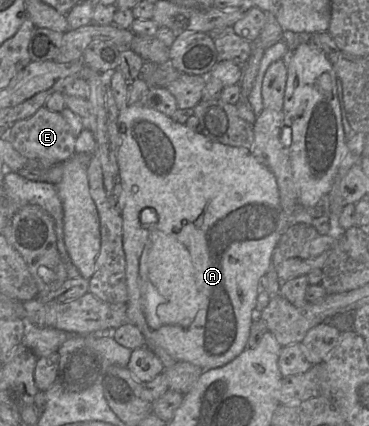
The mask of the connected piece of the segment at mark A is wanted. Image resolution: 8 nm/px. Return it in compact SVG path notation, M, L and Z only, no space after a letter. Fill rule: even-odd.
M128 105L119 111L117 125L120 131L120 145L117 151L119 181L123 188L122 230L123 250L126 261L127 284L127 323L133 323L142 333L147 346L159 346L177 362L186 361L199 366L203 371L222 367L236 358L247 348L250 327L256 318L257 296L262 289L262 278L272 266L272 255L280 237L287 228L297 223L311 224L313 218L328 215L330 212L328 195L322 202L307 208L298 205L289 215L280 202L279 188L274 174L251 151L244 147L224 145L210 140L203 134L193 131L185 124L145 105Z

